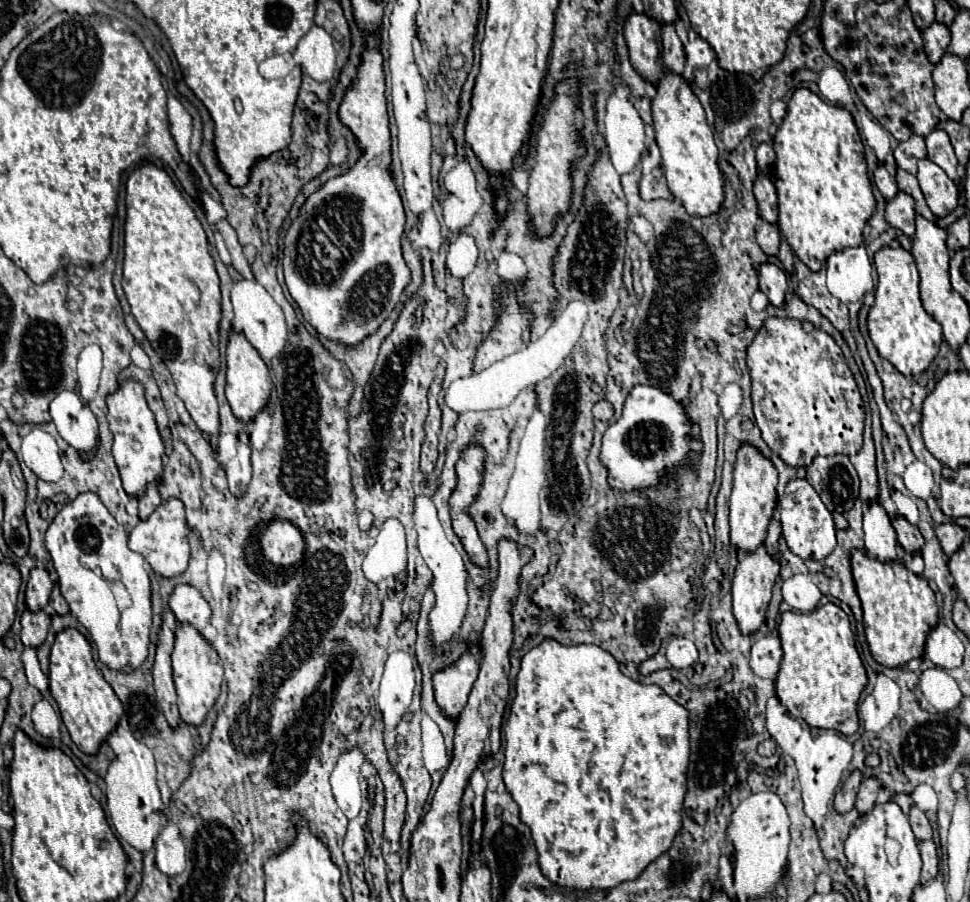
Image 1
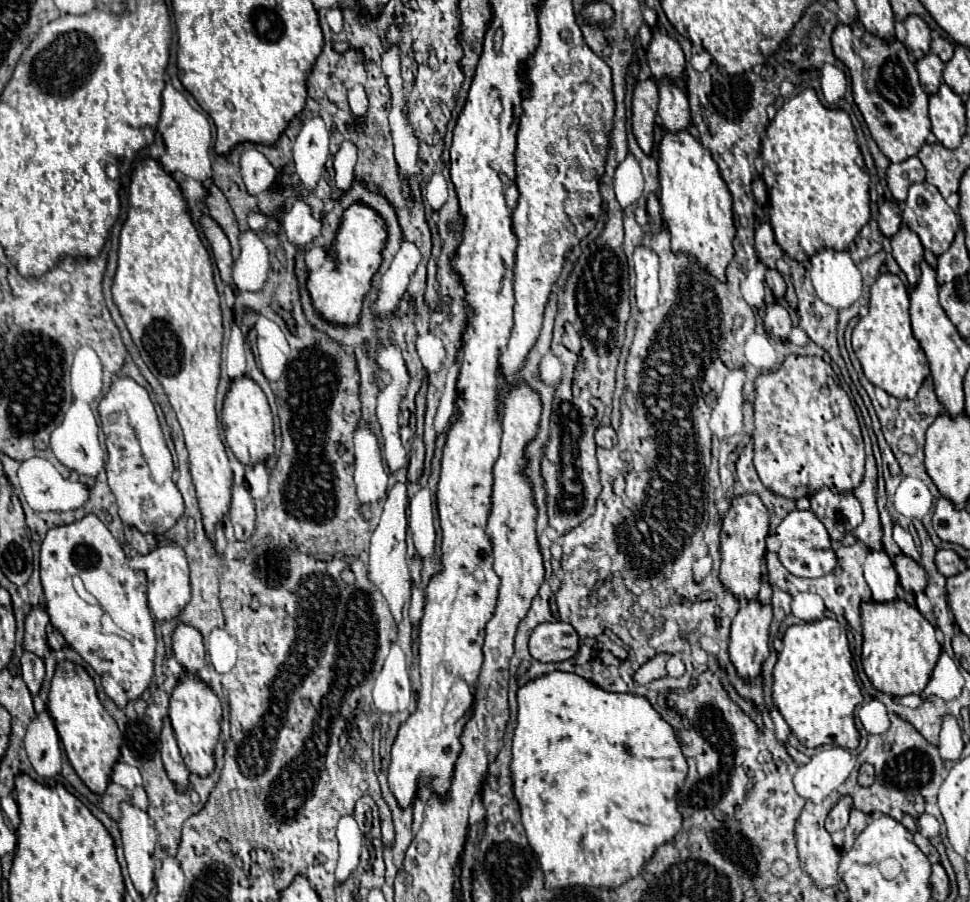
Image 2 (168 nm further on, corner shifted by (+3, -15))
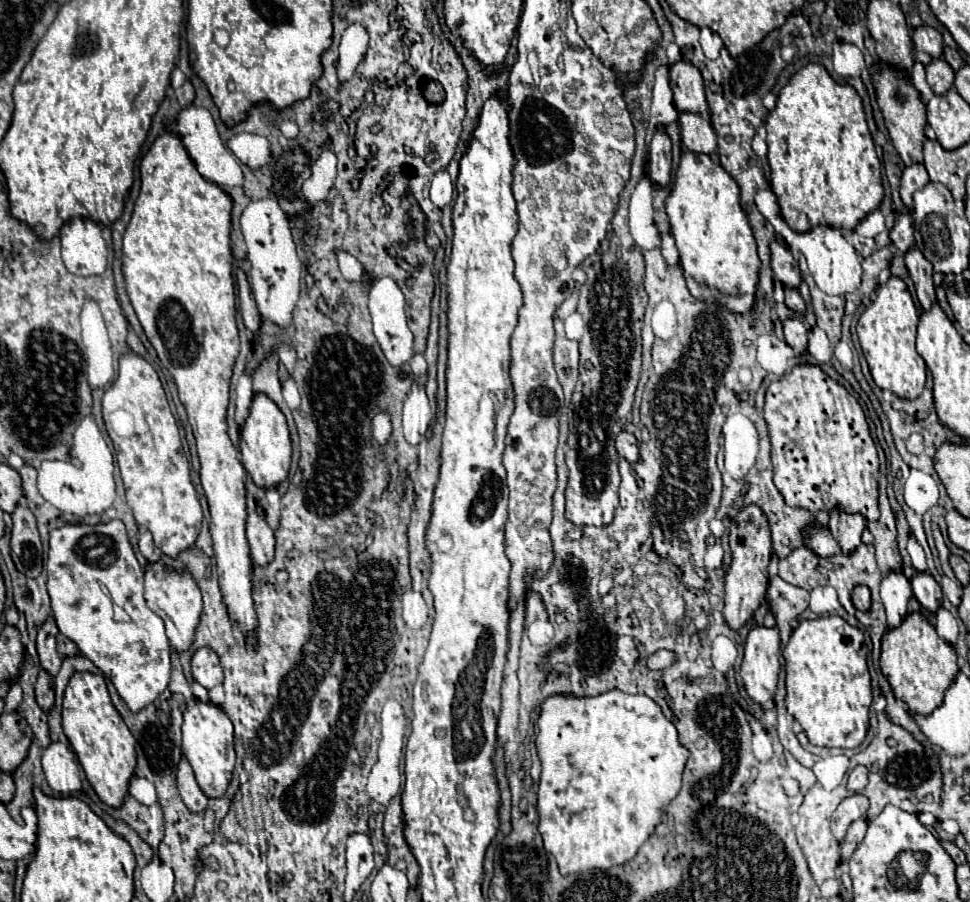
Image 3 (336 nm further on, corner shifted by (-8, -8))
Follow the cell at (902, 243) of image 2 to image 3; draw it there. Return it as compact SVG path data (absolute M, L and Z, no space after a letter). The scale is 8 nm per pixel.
M911 248L905 254L905 264L909 270L909 276L915 284L915 294L919 300L921 310L931 310L935 304L935 286L933 286L933 268L931 264L925 260L925 256L921 256L921 252L917 248Z

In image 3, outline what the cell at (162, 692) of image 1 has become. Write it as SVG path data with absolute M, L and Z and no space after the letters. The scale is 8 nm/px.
M183 758L179 764L179 772L177 772L177 786L179 786L179 794L183 804L191 810L191 812L203 812L207 808L207 796L201 792L201 788L197 788L197 782L193 780L193 770L189 768L189 762Z

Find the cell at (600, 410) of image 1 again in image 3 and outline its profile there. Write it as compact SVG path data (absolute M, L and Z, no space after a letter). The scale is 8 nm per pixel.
M621 432L619 436L617 436L617 442L615 442L615 446L617 446L617 452L627 460L627 462L639 462L641 458L639 458L639 440L631 434L631 432Z

